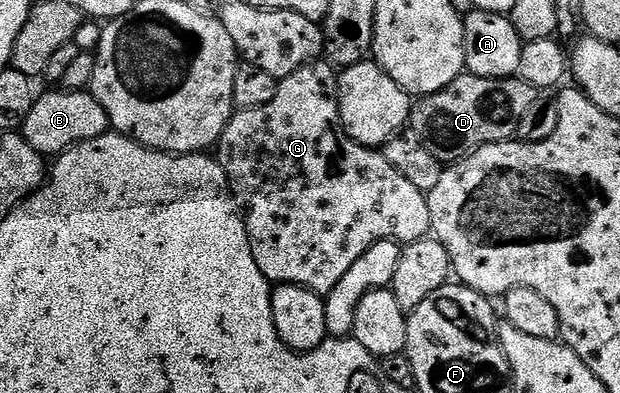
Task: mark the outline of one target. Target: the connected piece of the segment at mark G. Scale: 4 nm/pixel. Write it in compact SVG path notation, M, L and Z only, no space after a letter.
M330 62L306 63L301 69L289 73L289 77L280 79L277 97L273 97L273 101L269 101L269 105L261 105L257 109L248 111L236 110L219 138L217 158L221 169L225 169L227 180L231 182L231 191L239 202L243 220L247 222L247 232L251 238L251 248L253 257L257 261L257 269L261 269L261 273L272 285L276 283L301 285L326 297L333 289L333 285L337 285L337 281L341 281L341 277L345 277L345 272L357 262L357 257L361 257L361 253L365 253L373 245L377 245L377 241L394 239L396 243L406 245L416 243L418 239L425 239L431 235L426 194L421 189L416 189L406 177L401 177L401 173L397 173L397 169L393 169L393 165L389 165L389 161L385 161L382 150L361 145L345 133L339 116L339 76L336 68Z

